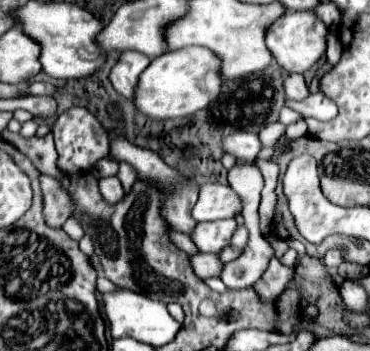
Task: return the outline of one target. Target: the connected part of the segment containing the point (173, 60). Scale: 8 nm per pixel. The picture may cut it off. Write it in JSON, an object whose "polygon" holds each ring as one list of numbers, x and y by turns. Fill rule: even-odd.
{"polygon":[[184,47,162,53,142,71,132,103,138,113,150,119,162,121,188,117,218,99,220,85,222,77,218,75,218,59,214,59,210,51,204,51,204,47]]}

